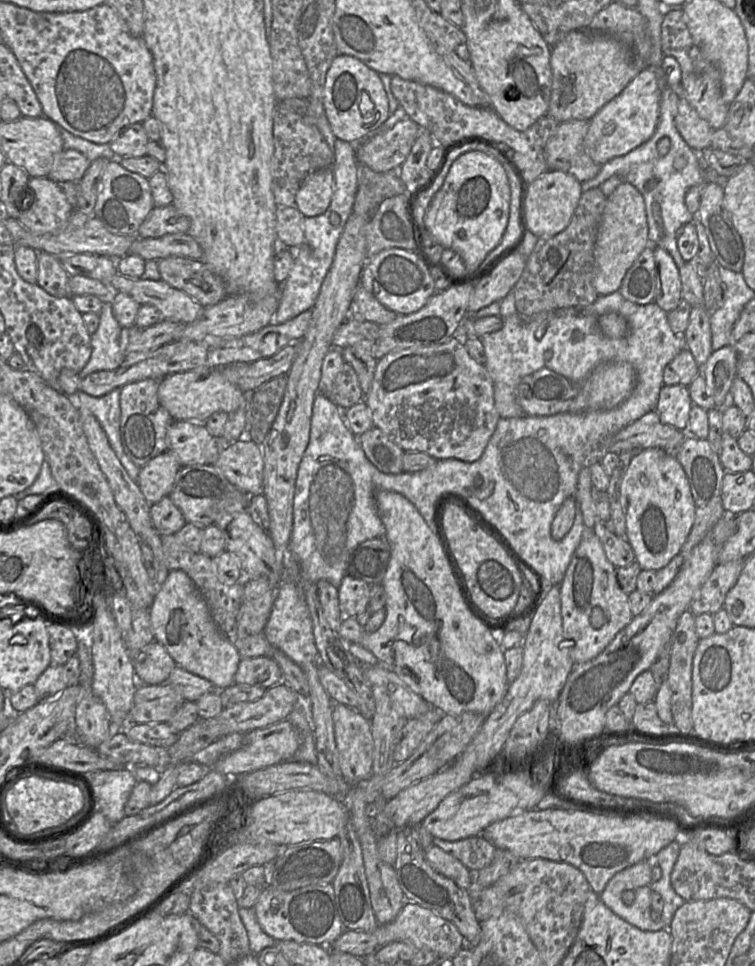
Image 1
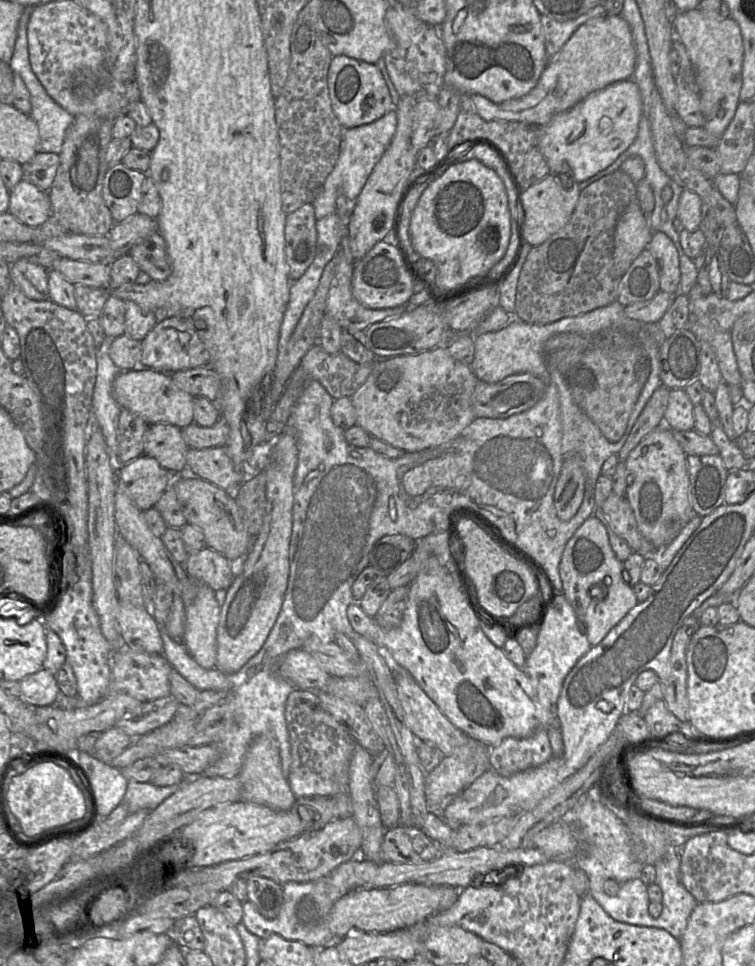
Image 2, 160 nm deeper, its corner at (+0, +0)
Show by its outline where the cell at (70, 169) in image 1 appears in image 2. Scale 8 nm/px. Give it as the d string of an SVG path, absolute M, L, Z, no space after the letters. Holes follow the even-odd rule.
M38 152L29 162L22 164L23 179L43 191L48 191L54 182L59 164L59 154Z

